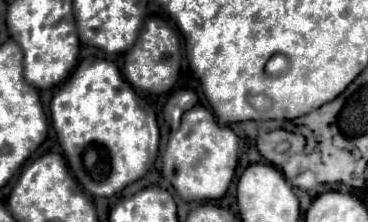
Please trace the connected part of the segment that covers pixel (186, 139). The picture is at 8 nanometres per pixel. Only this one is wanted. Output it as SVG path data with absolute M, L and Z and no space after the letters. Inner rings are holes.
M196 105L182 115L180 129L170 137L164 157L162 175L172 183L184 201L220 199L228 191L238 165L238 137L230 127L220 127L214 115Z

